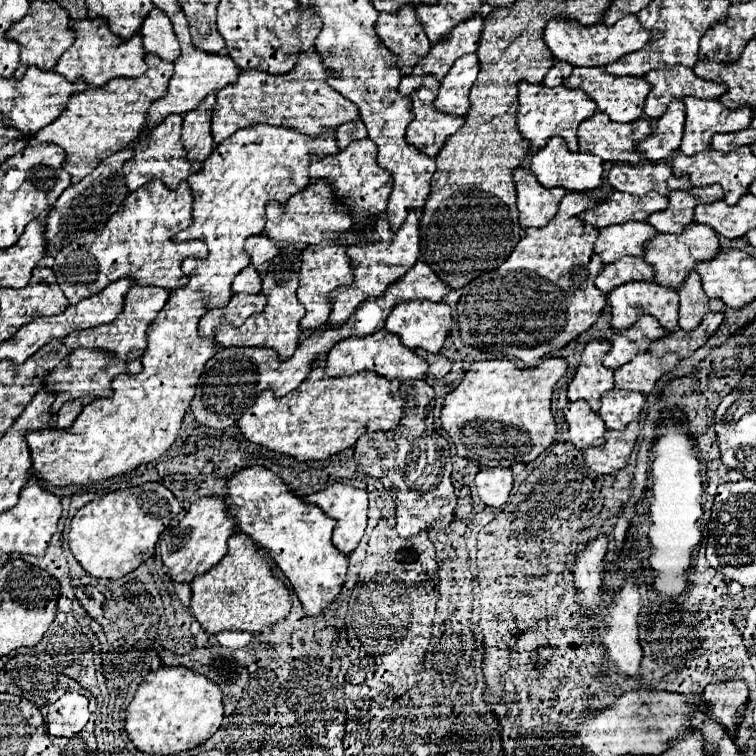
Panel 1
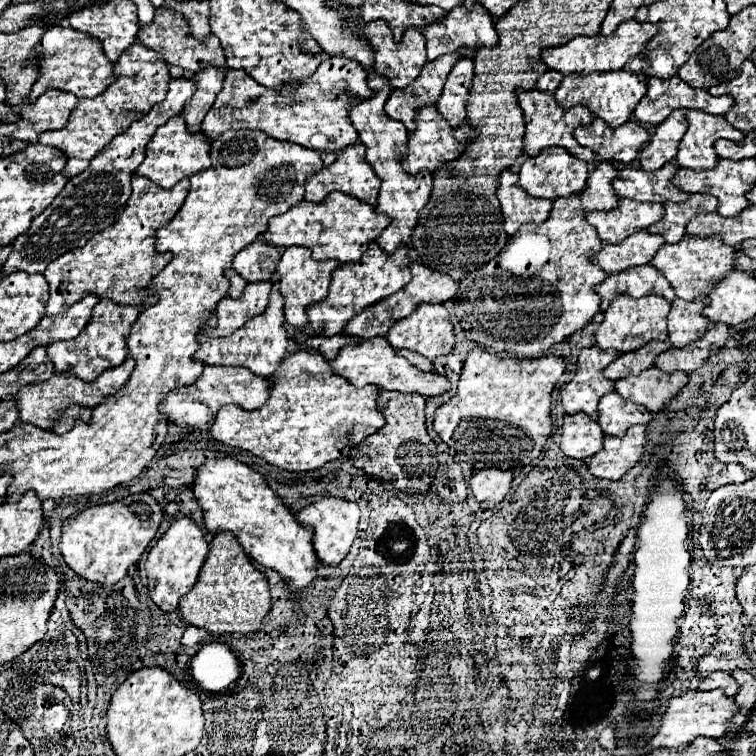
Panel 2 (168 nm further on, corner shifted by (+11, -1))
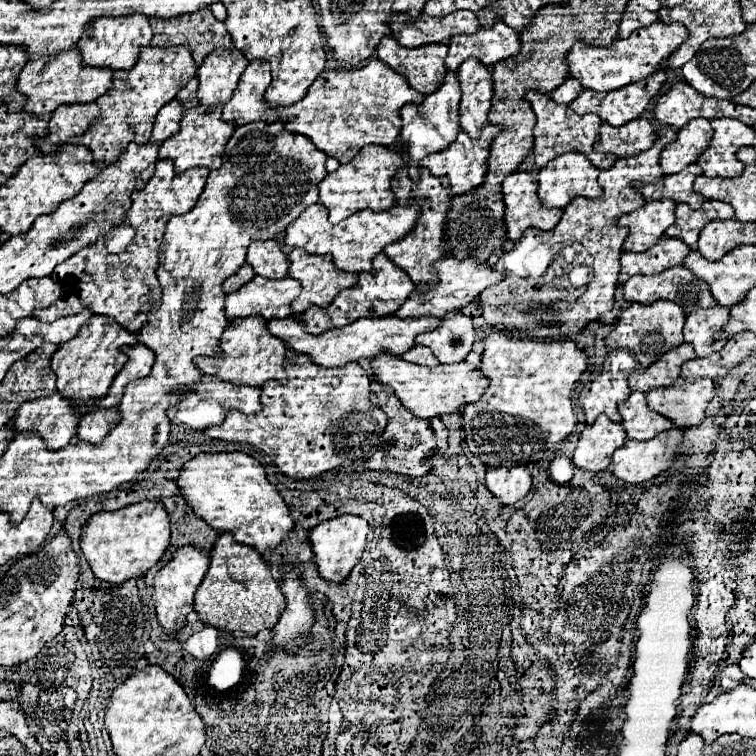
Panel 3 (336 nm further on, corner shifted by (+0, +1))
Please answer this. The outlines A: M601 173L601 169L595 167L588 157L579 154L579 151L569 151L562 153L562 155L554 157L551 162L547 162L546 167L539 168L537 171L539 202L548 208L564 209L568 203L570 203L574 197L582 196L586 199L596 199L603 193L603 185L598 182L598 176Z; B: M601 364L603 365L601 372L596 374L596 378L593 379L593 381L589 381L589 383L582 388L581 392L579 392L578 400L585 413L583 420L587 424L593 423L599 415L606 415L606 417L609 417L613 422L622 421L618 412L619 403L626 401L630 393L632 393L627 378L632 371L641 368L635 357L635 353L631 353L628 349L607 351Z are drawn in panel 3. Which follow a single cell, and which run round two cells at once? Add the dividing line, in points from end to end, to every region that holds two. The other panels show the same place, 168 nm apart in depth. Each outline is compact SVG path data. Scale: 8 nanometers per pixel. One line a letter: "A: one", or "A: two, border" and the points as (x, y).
A: one
B: one

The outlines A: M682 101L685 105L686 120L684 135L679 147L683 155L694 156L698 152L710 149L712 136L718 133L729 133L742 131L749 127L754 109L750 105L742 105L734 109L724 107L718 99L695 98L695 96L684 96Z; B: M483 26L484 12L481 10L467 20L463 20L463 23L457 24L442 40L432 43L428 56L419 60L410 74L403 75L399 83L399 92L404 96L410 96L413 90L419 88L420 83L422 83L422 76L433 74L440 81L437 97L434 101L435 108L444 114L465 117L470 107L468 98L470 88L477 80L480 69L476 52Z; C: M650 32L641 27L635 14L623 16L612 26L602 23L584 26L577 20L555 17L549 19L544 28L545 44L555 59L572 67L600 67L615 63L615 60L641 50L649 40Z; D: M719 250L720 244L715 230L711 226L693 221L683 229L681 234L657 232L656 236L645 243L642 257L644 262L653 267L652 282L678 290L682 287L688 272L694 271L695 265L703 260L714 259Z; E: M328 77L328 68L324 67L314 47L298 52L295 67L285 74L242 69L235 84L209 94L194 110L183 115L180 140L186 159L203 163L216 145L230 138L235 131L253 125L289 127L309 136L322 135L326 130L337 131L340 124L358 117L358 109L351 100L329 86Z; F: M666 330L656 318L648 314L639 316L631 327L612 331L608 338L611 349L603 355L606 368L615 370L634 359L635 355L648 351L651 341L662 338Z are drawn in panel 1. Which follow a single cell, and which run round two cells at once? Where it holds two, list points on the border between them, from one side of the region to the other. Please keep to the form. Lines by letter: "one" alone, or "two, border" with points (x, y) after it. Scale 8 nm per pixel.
A: one
B: two, border (475, 53), (470, 52), (461, 55), (450, 66), (440, 81)
C: one
D: one
E: two, border (216, 93), (209, 125), (212, 140), (216, 144)
F: one

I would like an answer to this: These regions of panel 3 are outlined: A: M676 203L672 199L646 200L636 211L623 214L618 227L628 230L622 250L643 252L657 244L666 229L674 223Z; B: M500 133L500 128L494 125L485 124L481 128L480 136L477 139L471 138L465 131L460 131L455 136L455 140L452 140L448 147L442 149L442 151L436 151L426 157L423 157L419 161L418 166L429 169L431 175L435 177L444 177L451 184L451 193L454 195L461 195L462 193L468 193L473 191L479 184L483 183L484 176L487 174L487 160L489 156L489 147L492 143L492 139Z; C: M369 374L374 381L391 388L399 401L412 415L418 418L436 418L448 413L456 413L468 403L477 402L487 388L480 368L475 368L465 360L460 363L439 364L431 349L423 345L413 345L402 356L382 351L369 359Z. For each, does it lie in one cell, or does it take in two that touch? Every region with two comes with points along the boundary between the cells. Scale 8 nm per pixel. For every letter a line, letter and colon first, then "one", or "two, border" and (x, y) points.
A: one
B: one
C: two, border (401, 356), (411, 362), (430, 367), (439, 364)

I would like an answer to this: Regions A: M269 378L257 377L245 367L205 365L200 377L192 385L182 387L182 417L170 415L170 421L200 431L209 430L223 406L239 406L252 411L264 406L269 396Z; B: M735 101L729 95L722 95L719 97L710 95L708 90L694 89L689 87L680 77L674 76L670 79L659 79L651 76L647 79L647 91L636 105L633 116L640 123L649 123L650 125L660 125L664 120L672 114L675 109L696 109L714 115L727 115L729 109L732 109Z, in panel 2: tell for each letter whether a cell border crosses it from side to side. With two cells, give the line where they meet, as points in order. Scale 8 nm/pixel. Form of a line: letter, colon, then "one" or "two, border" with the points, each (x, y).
A: one
B: one

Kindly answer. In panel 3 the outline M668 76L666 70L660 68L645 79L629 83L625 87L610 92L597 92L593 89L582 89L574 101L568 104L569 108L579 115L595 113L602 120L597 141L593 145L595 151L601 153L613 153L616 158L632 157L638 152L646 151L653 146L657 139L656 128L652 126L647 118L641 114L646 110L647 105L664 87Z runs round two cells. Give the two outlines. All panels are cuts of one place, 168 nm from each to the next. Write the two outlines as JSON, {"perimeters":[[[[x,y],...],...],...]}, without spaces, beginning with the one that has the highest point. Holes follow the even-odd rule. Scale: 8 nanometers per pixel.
{"perimeters":[[[[660,68],[645,79],[635,81],[635,83],[629,83],[625,87],[620,89],[615,89],[610,92],[597,92],[593,89],[582,89],[581,94],[579,94],[574,101],[568,104],[569,108],[579,115],[584,115],[586,113],[595,113],[599,115],[602,122],[607,122],[614,127],[619,127],[620,125],[626,125],[633,121],[633,119],[638,119],[641,114],[646,110],[647,105],[655,96],[659,96],[659,93],[664,87],[664,83],[668,76],[666,75],[666,70]]],[[[642,116],[619,127],[602,122],[593,149],[601,153],[613,153],[616,158],[632,157],[653,146],[657,139],[655,131],[652,123]]]]}

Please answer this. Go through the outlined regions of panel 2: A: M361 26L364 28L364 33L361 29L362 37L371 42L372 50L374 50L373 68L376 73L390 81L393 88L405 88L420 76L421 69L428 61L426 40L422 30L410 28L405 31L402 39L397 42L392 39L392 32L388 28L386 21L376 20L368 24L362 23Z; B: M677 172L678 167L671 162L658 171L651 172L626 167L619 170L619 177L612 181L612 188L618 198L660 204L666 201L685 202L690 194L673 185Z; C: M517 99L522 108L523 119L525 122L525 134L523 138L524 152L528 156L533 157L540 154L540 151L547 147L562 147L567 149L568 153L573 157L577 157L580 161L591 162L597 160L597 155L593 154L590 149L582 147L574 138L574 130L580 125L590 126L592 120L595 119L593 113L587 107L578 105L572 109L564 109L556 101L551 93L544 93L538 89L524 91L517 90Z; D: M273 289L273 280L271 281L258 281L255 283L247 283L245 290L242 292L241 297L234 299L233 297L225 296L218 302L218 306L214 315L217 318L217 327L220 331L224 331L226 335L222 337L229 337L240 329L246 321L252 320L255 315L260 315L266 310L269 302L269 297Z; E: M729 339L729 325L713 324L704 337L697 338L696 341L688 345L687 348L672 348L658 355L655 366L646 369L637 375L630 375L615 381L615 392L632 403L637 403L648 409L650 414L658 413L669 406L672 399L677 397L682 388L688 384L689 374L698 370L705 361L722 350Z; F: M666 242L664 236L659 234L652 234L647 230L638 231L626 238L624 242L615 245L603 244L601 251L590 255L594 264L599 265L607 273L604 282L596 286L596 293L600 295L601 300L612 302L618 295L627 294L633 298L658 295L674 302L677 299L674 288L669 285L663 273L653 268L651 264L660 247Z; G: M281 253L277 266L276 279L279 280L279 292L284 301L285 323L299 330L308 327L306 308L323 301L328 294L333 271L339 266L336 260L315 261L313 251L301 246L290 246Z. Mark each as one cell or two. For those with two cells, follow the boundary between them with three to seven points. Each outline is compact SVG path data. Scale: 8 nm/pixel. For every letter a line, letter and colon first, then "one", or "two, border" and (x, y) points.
A: one
B: one
C: one
D: one
E: two, border (654, 366), (666, 372), (680, 370), (688, 374)
F: two, border (650, 264), (640, 264), (607, 274)
G: one

